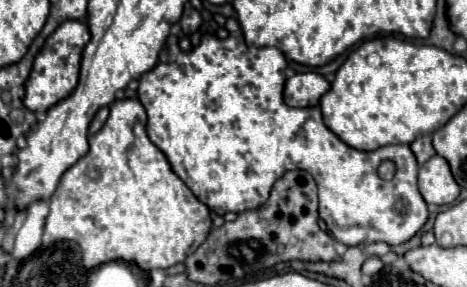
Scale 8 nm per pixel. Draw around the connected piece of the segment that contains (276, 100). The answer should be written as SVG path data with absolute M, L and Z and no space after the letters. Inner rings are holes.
M240 33L218 39L204 35L196 47L182 51L178 37L170 35L166 41L164 59L140 77L138 99L148 109L148 137L168 157L174 173L194 191L194 195L218 215L228 211L240 213L244 209L258 209L278 177L290 169L304 169L312 173L318 187L318 212L328 225L334 239L356 247L362 243L384 241L400 245L410 241L428 221L428 205L420 197L416 185L418 161L410 145L386 145L376 151L358 151L340 141L322 121L318 107L294 109L282 99L286 81L286 57L276 47L248 47ZM384 159L396 163L392 181L382 181L376 173Z

